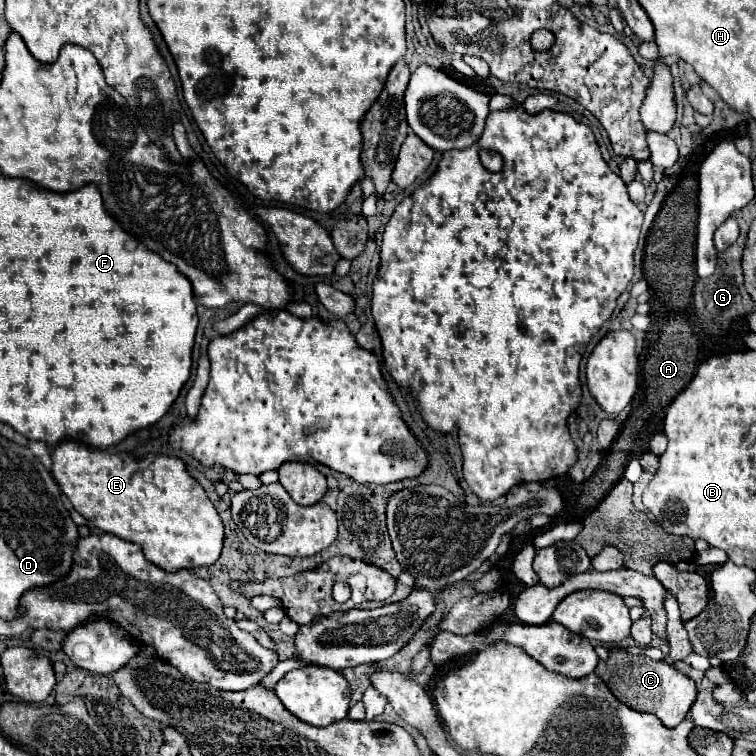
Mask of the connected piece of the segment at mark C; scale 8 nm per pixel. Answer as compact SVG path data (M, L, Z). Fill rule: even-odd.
M609 650L607 660L599 660L595 674L607 684L607 688L637 712L655 714L667 728L675 728L687 716L689 708L697 698L697 686L691 678L675 670L671 664L663 660L651 660L645 654L629 654L623 650Z

